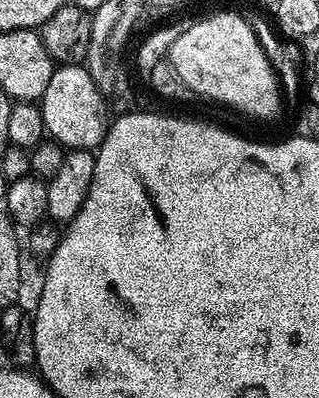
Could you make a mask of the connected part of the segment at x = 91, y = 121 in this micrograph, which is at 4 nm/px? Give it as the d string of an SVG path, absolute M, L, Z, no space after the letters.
M61 65L53 68L50 84L38 102L47 136L64 146L65 150L95 150L103 143L110 124L104 101L105 94L100 92L84 65Z

